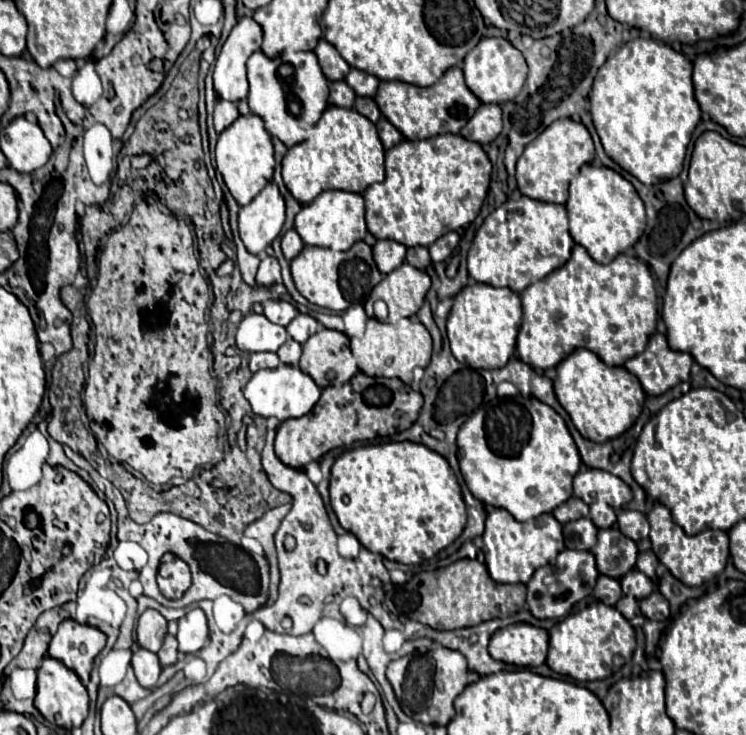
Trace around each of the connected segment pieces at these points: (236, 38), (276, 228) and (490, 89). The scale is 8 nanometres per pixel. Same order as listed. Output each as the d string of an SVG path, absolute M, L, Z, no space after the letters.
M242 18L232 28L214 64L214 90L228 102L238 102L248 96L246 60L260 50L262 30L252 18Z
M270 182L248 206L240 208L238 226L246 250L254 256L274 242L284 226L284 200L274 182Z
M482 38L478 42L476 50L472 50L472 54L468 54L468 58L464 58L462 70L464 70L466 86L484 104L504 104L508 100L514 100L518 96L518 92L522 90L522 84L528 74L524 56L504 38Z

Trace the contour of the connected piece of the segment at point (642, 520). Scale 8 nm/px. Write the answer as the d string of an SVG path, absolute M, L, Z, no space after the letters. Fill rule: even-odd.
M622 510L618 514L618 528L624 536L632 538L634 542L640 542L640 540L646 540L648 538L648 530L650 530L650 524L646 520L646 516L642 512L636 512L636 510Z

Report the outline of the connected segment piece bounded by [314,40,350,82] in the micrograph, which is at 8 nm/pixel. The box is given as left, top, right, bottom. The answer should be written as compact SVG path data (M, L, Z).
M320 40L314 54L318 56L318 64L324 72L324 76L330 80L330 82L336 82L336 80L344 80L346 74L350 72L350 66L344 62L344 58L338 54L338 50L328 44L326 40Z

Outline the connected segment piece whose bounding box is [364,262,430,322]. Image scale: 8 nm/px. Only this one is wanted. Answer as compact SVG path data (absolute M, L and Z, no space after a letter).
M404 262L400 268L386 274L380 286L372 290L372 298L368 298L368 302L364 304L366 314L374 318L374 312L372 312L374 300L384 300L388 306L386 322L398 322L400 318L410 318L422 308L428 288L430 288L428 274Z

